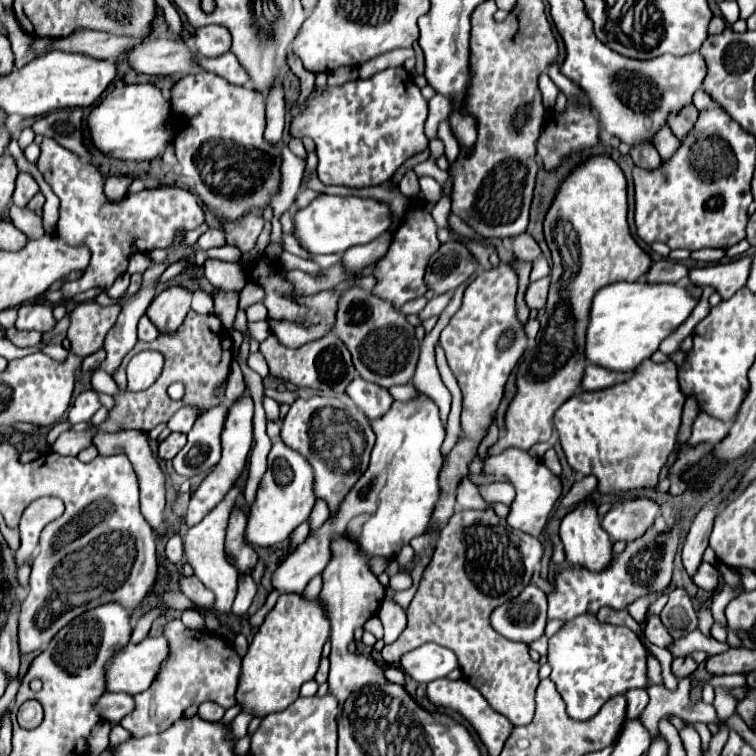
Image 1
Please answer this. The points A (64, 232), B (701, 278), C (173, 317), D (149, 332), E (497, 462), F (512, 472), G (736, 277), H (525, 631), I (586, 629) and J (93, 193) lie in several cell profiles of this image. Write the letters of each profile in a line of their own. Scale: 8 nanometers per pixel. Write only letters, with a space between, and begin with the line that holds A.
A J
B G
C
D
E F
H
I

